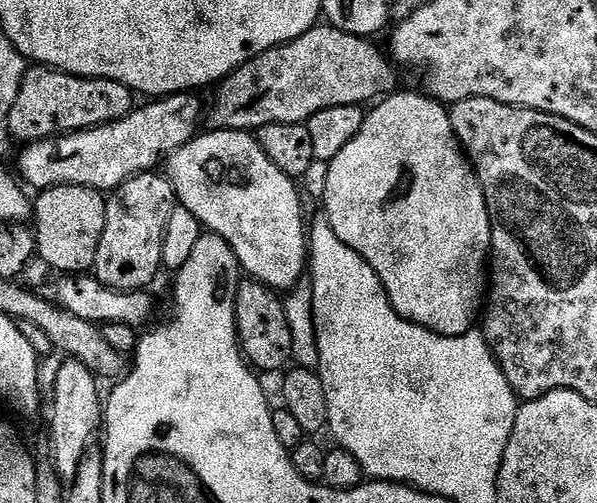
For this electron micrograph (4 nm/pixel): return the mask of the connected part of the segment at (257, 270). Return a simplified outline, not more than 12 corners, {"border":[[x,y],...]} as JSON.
{"border":[[255,134],[166,160],[179,206],[277,293],[309,262],[297,180]]}

